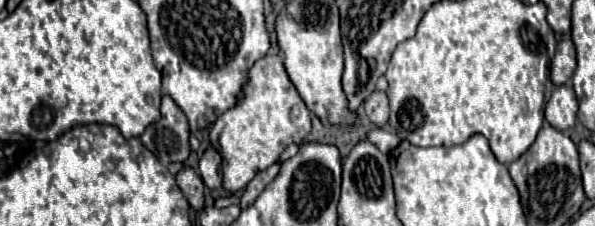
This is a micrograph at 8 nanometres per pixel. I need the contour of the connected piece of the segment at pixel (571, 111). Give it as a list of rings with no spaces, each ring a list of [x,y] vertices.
[[[571,84],[557,86],[549,102],[545,104],[545,120],[561,132],[571,130],[577,122],[577,108],[579,106],[577,106],[577,96],[573,92],[573,86]]]

